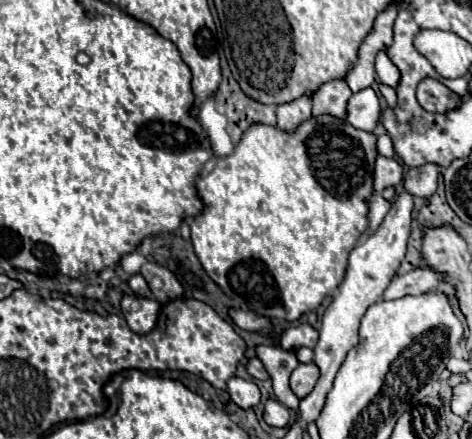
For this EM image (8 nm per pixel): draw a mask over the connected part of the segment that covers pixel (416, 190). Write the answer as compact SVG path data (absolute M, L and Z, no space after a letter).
M426 163L422 167L414 167L404 175L404 187L408 193L418 197L430 197L436 191L440 167Z

